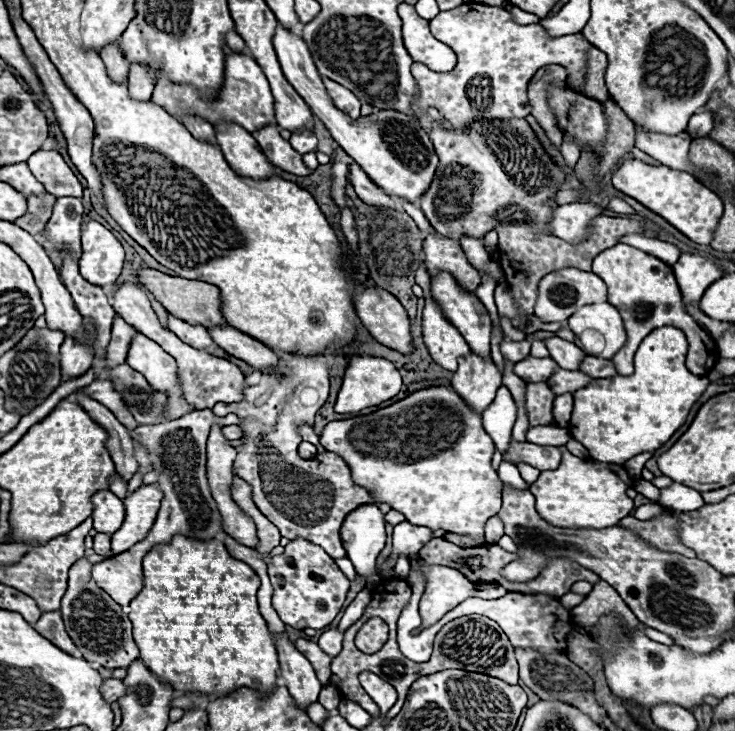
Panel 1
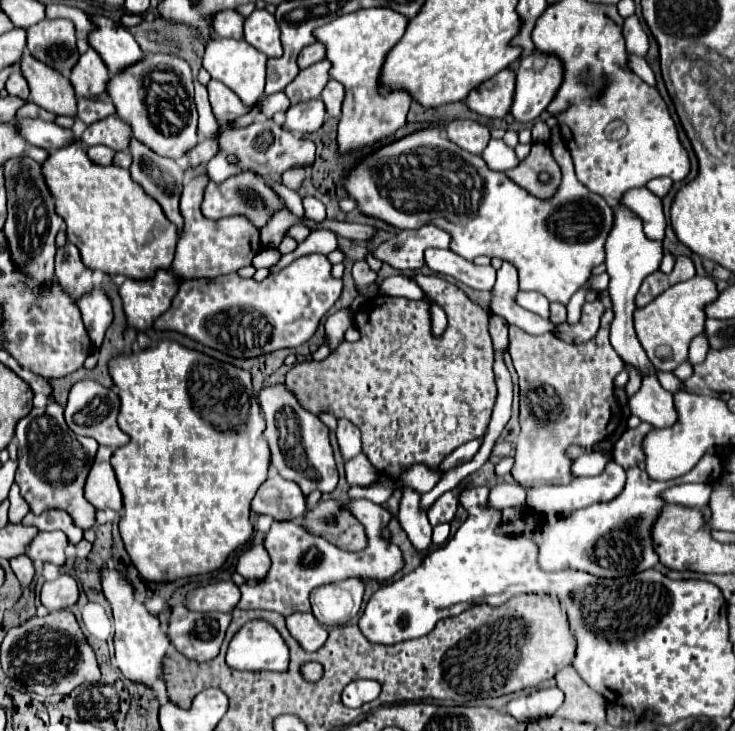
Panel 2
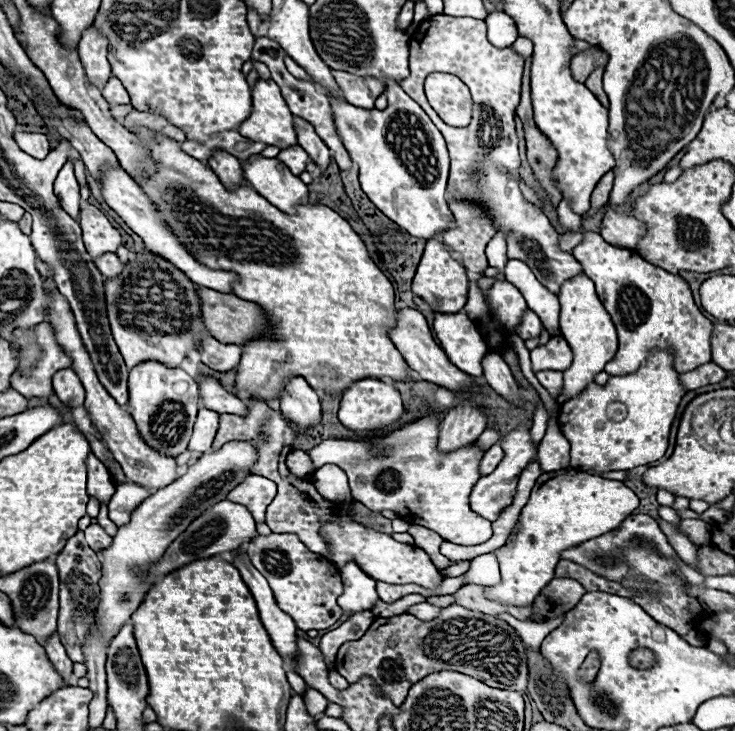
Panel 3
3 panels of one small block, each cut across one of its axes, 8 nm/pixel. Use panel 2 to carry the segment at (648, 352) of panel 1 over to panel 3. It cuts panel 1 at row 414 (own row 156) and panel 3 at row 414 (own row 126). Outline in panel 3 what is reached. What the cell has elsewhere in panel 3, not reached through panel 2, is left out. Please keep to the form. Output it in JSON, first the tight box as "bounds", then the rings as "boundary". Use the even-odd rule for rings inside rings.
{"bounds":[558,348,688,472],"boundary":[[[654,348],[636,372],[610,376],[604,386],[588,384],[578,396],[562,404],[558,424],[572,444],[572,468],[592,468],[598,472],[632,470],[664,456],[678,404],[688,392],[672,362],[674,354],[668,348]]]}

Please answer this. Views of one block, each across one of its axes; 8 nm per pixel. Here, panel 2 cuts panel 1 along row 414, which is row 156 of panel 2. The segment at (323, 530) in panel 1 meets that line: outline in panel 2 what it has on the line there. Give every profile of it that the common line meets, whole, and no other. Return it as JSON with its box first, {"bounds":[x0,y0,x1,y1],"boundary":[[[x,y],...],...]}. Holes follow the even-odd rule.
{"bounds":[220,118,314,180],"boundary":[[[272,118],[270,120],[256,120],[246,128],[232,128],[232,122],[224,122],[220,126],[220,154],[234,154],[240,160],[242,172],[252,170],[262,176],[270,176],[274,180],[280,180],[280,174],[296,164],[312,164],[314,162],[314,142],[302,136],[292,134],[290,130],[284,130],[278,126]]]}

